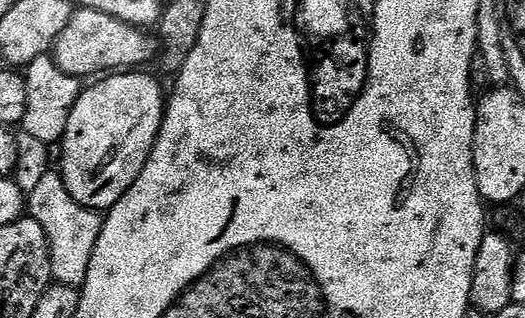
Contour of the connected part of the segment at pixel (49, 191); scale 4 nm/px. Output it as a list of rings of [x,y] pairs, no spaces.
[[[49,170],[40,183],[28,194],[27,211],[44,227],[49,239],[50,275],[60,284],[80,288],[87,278],[88,266],[95,250],[95,244],[102,232],[103,217],[91,208],[80,206],[63,184],[61,175]]]

